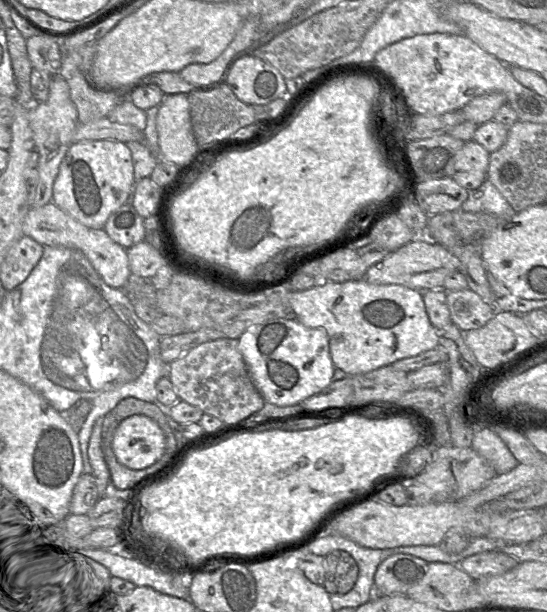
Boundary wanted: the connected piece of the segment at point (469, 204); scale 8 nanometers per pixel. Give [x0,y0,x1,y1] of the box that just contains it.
[460,179,516,220]

